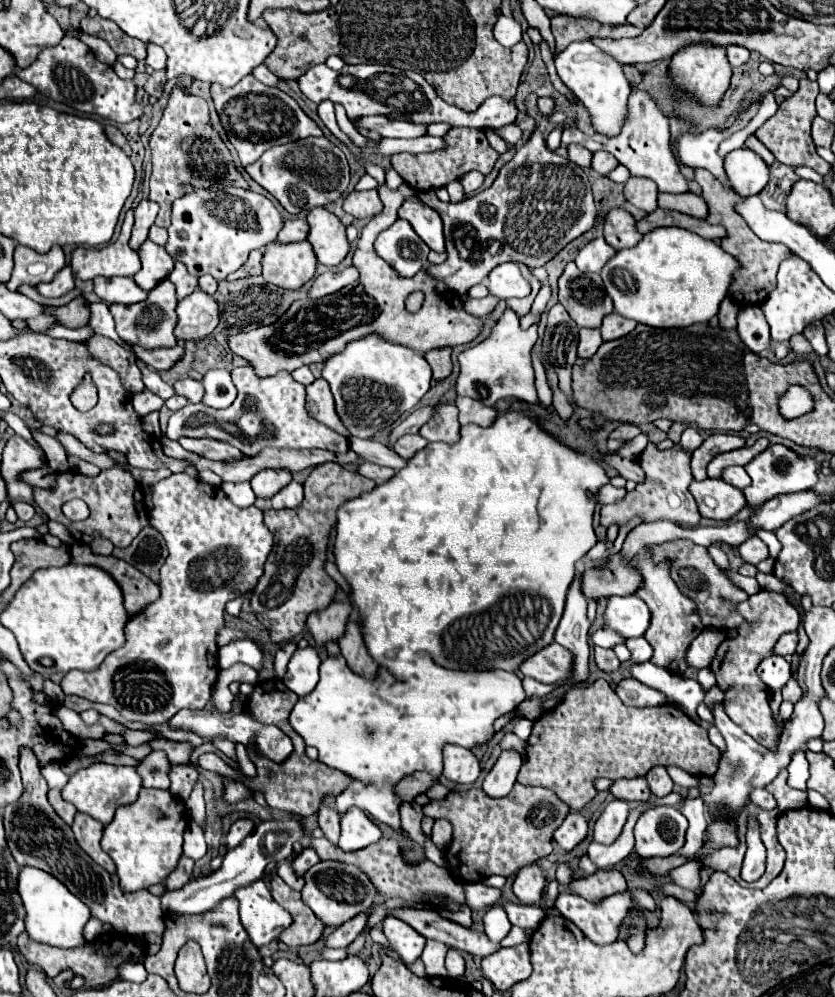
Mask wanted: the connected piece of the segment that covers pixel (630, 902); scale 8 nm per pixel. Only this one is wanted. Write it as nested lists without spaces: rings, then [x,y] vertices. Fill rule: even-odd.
[[[628,888],[624,892],[616,892],[612,896],[596,900],[596,902],[590,902],[590,900],[582,898],[582,896],[576,896],[576,894],[560,894],[556,898],[556,906],[562,912],[562,916],[568,918],[570,922],[574,922],[578,928],[582,928],[582,934],[588,940],[592,940],[594,944],[600,944],[600,946],[612,944],[618,938],[618,924],[628,916],[630,908],[636,906],[636,902],[648,902],[648,910],[656,908],[654,898],[644,888]]]

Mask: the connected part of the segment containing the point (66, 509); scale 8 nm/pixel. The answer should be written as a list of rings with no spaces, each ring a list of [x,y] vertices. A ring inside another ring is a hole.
[[[74,499],[66,502],[62,506],[62,511],[64,515],[72,521],[85,520],[90,514],[86,503],[80,499]]]

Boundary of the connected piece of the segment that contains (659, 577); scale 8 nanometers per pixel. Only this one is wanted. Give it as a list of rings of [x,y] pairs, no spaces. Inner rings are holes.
[[[644,546],[642,552],[638,552],[630,566],[642,576],[642,586],[634,592],[634,596],[638,596],[640,600],[646,602],[646,606],[650,608],[650,626],[644,634],[644,638],[650,642],[650,646],[654,648],[654,656],[652,656],[652,664],[668,668],[672,672],[680,672],[684,668],[684,652],[690,646],[690,642],[704,630],[702,622],[698,620],[698,616],[694,614],[694,602],[686,600],[686,596],[678,590],[676,582],[670,578],[670,570],[672,570],[672,562],[666,558],[662,562],[654,560],[654,552],[652,548]]]

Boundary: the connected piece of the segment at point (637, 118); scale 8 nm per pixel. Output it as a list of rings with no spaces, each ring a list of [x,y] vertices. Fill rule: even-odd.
[[[632,90],[628,100],[628,116],[622,124],[622,130],[618,136],[604,136],[594,134],[586,136],[578,128],[566,128],[562,134],[562,144],[580,144],[584,148],[590,148],[590,152],[606,150],[610,152],[620,164],[624,164],[632,176],[644,176],[656,182],[660,192],[686,192],[688,184],[686,178],[680,174],[676,158],[670,152],[670,132],[668,132],[668,118],[658,110],[656,102],[642,90]]]

